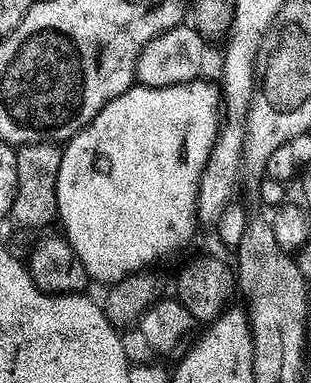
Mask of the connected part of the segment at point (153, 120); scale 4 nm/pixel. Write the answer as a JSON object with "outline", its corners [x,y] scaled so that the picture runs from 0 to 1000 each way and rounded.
{"outline":[[[653,209],[514,232],[405,232],[212,371],[196,446],[183,446],[183,577],[203,585],[199,616],[273,687],[296,736],[367,739],[418,713],[463,710],[495,681],[595,648],[624,624],[640,470],[711,334],[707,225]]]}

